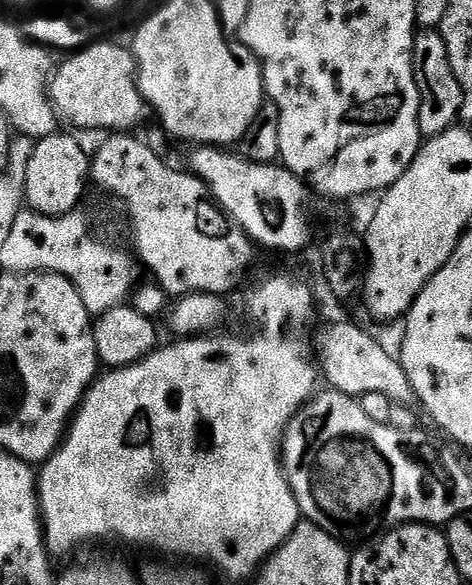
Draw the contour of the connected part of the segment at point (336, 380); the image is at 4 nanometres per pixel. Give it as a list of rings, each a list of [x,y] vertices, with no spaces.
[[[328,323],[321,326],[314,335],[314,351],[318,356],[318,367],[328,378],[327,386],[333,391],[341,391],[353,397],[366,393],[382,393],[390,397],[392,404],[415,408],[416,394],[402,369],[399,358],[392,355],[371,335],[356,323]]]

